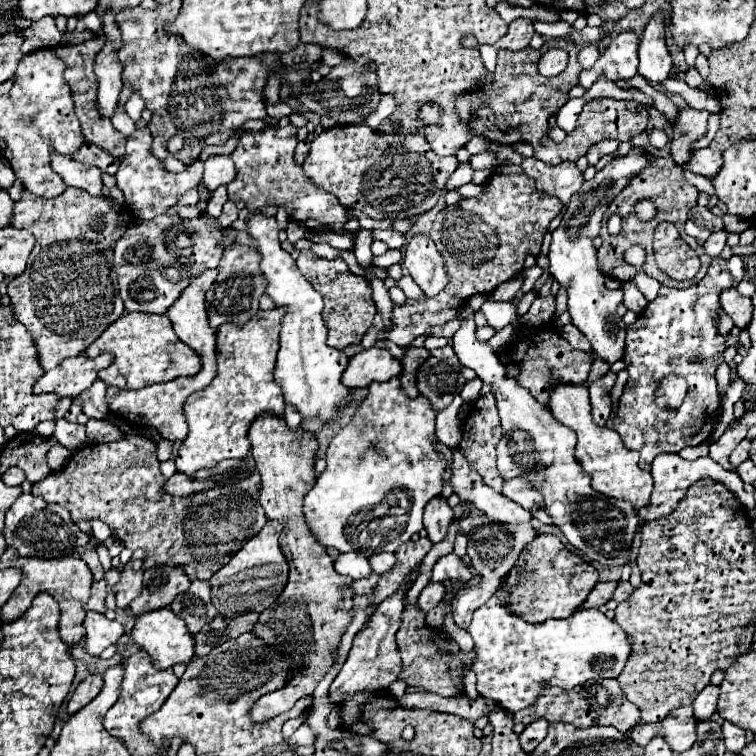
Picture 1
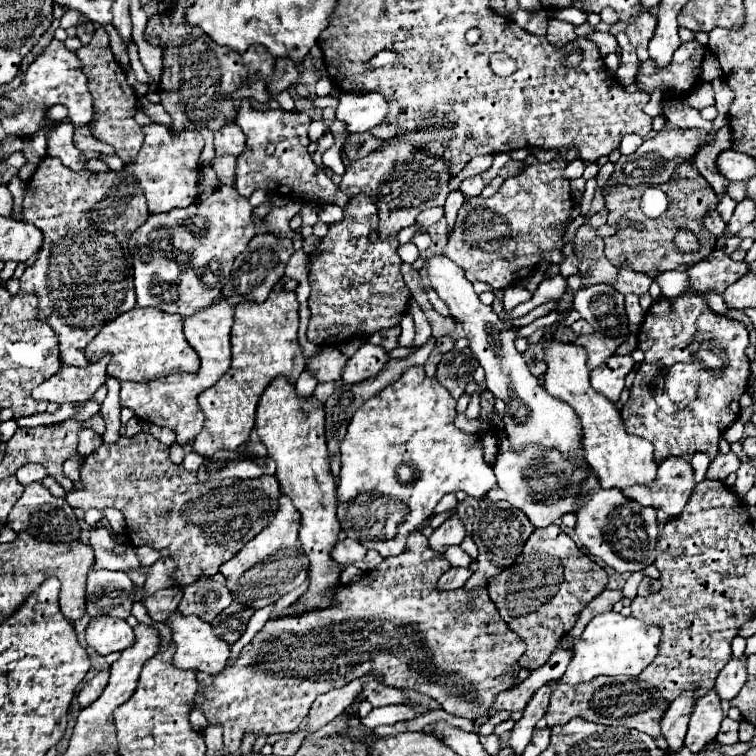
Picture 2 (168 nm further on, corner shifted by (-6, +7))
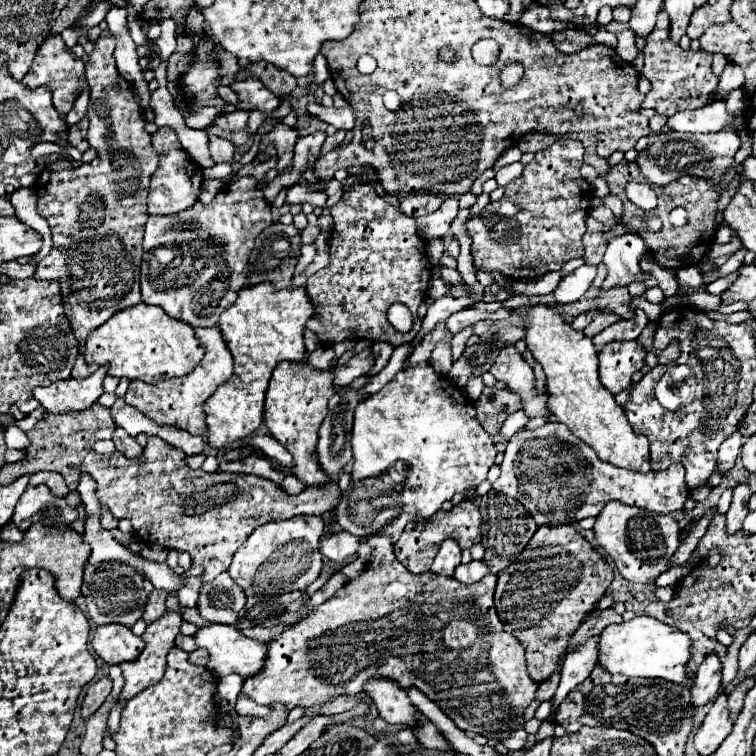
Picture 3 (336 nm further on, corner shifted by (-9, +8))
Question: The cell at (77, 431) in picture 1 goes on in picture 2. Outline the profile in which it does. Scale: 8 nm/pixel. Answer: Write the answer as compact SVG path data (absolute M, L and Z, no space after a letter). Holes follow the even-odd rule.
M82 429L82 431L80 431L78 453L80 453L82 457L92 455L100 445L102 445L102 437L100 437L96 431L92 431L92 429Z

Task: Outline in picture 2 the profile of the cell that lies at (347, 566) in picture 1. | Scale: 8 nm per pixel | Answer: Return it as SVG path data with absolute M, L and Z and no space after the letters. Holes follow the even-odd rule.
M344 539L344 541L338 541L338 543L334 545L334 549L332 549L330 555L332 555L332 559L334 559L336 563L340 563L340 565L350 565L350 563L354 563L354 561L364 559L366 549L364 549L358 541L354 541L354 539Z

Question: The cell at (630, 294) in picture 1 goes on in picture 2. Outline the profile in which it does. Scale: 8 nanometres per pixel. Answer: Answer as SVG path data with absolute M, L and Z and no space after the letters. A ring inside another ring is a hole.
M620 267L618 275L616 275L616 281L614 281L612 287L618 293L622 293L622 295L630 295L630 293L642 295L642 293L646 293L650 289L650 283L652 283L652 279L648 275L636 273L636 271L628 269L628 267Z

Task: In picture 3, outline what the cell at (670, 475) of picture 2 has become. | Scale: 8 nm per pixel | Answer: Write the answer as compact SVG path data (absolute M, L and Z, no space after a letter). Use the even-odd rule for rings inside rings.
M547 422L537 430L521 430L513 434L505 448L501 476L493 488L505 496L517 498L539 526L573 524L587 516L597 516L609 500L621 500L623 504L647 508L651 512L671 514L683 510L683 504L689 498L685 468L681 464L649 474L615 468L599 460L595 450L575 438L561 422Z

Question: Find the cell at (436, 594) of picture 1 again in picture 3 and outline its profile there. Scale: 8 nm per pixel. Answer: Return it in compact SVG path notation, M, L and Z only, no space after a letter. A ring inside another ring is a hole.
M471 560L469 564L459 564L455 568L455 574L453 578L457 578L459 582L463 584L473 584L473 582L479 582L485 574L487 574L487 566L483 562L477 562L477 560Z

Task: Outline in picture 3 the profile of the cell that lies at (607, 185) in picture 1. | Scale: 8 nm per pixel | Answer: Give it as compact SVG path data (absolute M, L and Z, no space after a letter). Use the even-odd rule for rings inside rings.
M659 132L659 138L653 136L657 142L657 148L645 148L645 152L637 154L639 168L643 176L649 176L649 184L667 186L669 182L681 178L683 174L691 176L703 176L713 182L721 178L721 174L729 168L733 162L735 152L739 150L741 142L735 132L707 132L707 134L691 134L691 132ZM647 150L655 150L653 154ZM649 156L649 162L647 158Z

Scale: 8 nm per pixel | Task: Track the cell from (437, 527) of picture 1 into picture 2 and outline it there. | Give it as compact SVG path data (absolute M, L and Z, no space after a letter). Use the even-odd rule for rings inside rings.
M454 515L450 519L446 519L430 537L428 537L428 545L432 551L436 551L438 555L444 555L448 547L452 545L460 545L466 537L466 529L462 525L462 521Z

